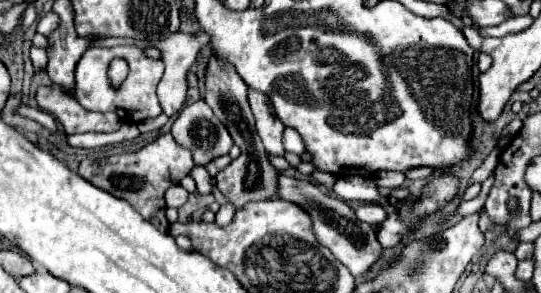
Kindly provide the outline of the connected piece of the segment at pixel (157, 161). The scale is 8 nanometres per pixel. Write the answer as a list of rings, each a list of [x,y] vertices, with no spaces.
[[[160,134],[154,142],[146,144],[138,152],[128,154],[116,154],[102,160],[82,160],[78,174],[92,182],[94,186],[102,188],[104,192],[110,192],[116,198],[126,200],[136,212],[140,212],[148,222],[152,222],[160,232],[168,232],[170,222],[166,220],[166,204],[164,204],[164,192],[178,184],[184,176],[190,174],[194,168],[192,152],[184,146],[180,146],[172,134]]]

